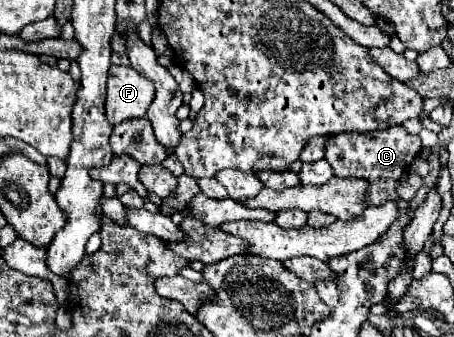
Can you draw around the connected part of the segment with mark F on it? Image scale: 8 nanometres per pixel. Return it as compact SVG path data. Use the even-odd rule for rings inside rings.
M111 66L107 78L107 120L119 124L147 114L155 96L155 84L131 66Z

